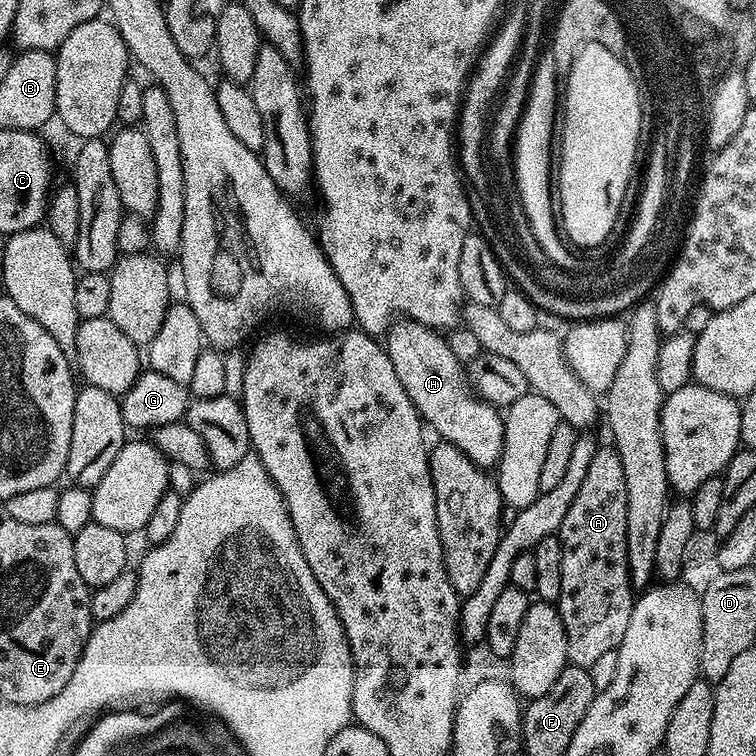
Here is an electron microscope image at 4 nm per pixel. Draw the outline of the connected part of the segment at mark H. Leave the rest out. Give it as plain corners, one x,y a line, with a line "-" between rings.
400,318
393,323
386,333
386,347
390,354
390,362
394,362
394,374
398,374
398,382
402,382
410,402
414,402
423,423
431,431
433,428
440,440
449,440
454,446
458,446
458,450
462,450
462,454
469,456
480,468
495,469
500,462
502,446
504,445
503,415
492,404
486,400
481,400
470,389
462,361
454,356
454,350
450,350
447,339
437,329
426,326
422,322

